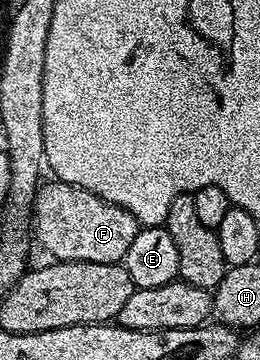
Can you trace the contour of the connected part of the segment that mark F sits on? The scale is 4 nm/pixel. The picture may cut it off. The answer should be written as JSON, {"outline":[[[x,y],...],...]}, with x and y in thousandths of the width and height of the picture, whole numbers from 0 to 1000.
{"outline":[[[196,503],[142,517],[115,608],[135,669],[154,669],[158,689],[188,706],[181,714],[219,728],[473,731],[500,678],[515,678],[515,656],[546,633],[538,614],[496,583],[392,556],[331,522]]]}

